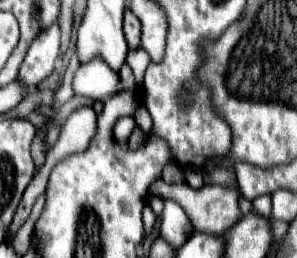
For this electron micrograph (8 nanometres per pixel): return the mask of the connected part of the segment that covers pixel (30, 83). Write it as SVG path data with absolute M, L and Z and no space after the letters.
M57 23L49 25L45 33L39 33L19 67L17 83L21 83L25 89L35 89L47 75L51 75L59 57L59 41L61 33Z

